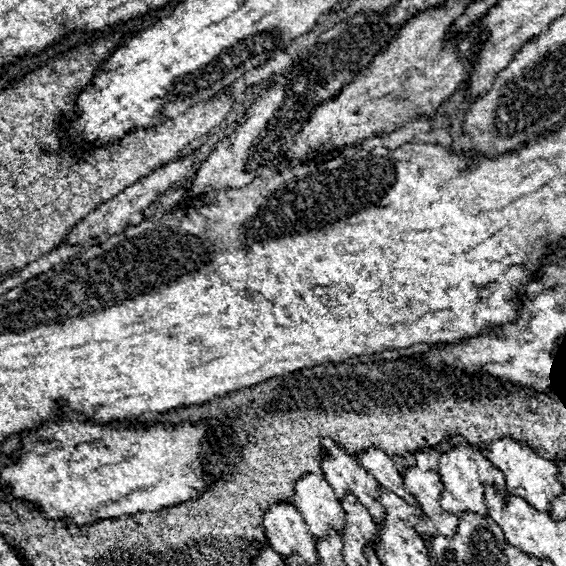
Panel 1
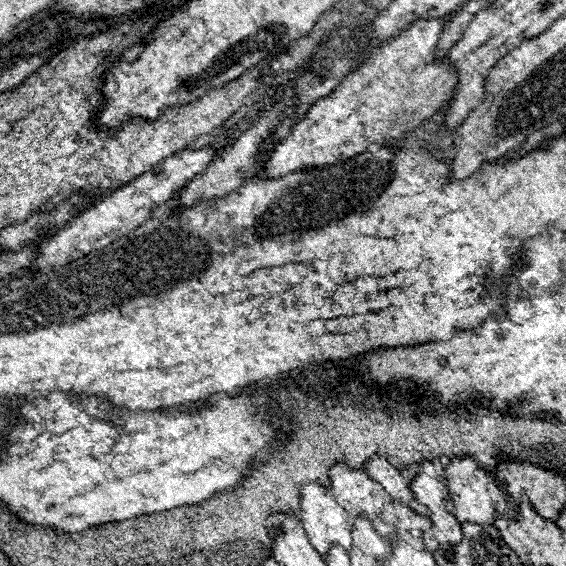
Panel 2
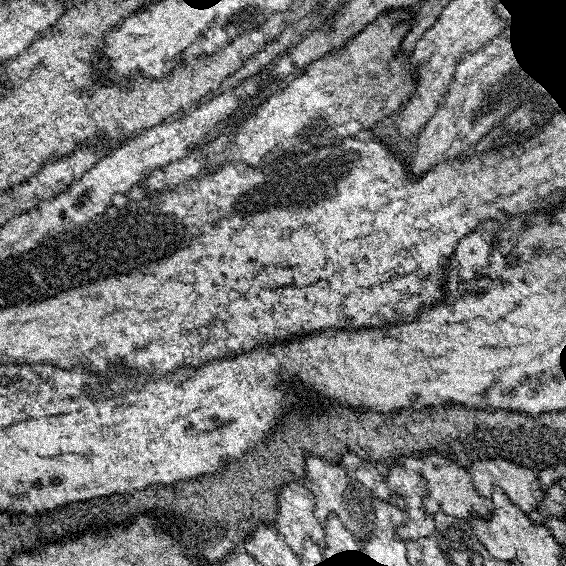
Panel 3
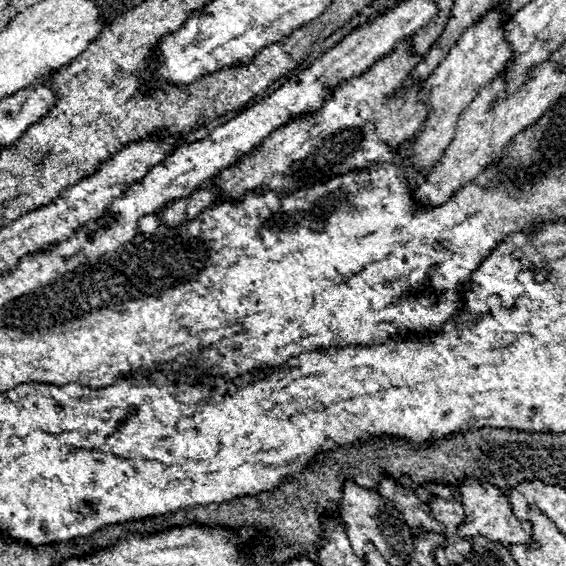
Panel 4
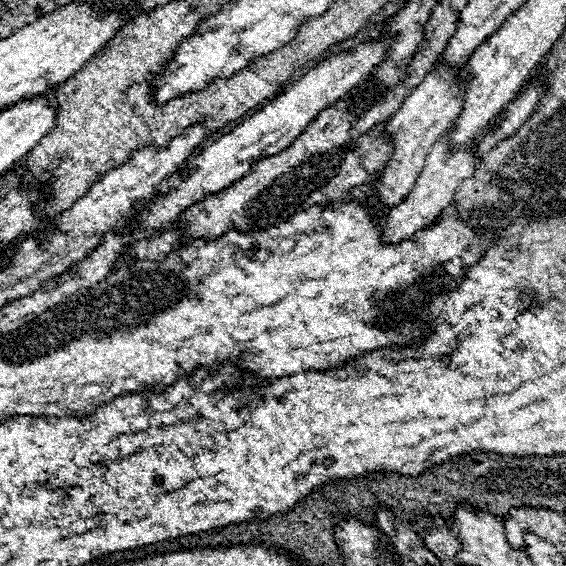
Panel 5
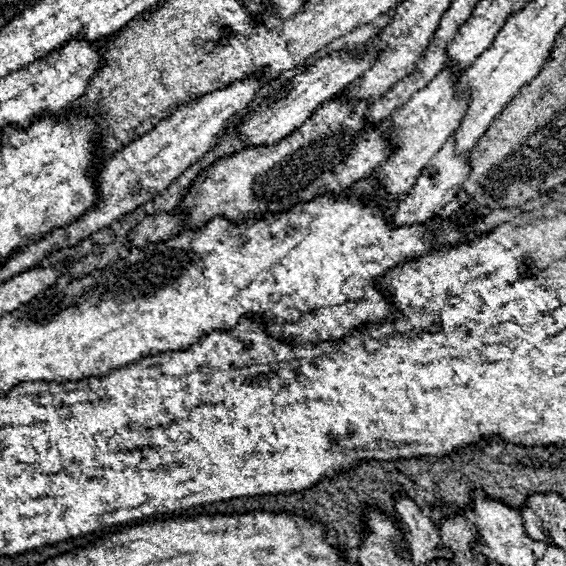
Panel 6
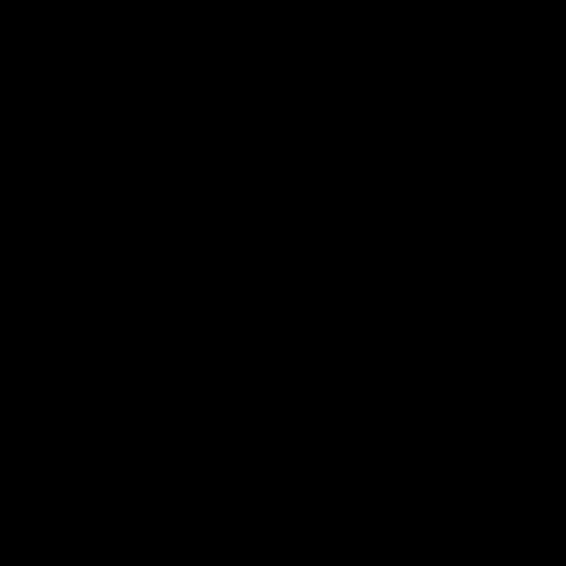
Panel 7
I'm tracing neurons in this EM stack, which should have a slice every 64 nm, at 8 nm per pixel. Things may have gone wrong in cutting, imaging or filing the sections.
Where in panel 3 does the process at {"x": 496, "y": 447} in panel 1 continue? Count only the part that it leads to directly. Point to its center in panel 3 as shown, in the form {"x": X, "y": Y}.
{"x": 522, "y": 486}

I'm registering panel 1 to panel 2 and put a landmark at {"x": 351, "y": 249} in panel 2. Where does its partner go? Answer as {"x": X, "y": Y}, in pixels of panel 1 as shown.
{"x": 351, "y": 249}

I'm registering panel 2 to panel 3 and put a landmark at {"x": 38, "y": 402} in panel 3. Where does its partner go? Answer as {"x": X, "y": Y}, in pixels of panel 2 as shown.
{"x": 69, "y": 425}

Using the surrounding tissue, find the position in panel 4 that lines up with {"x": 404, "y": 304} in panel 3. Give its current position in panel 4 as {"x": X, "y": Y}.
{"x": 433, "y": 321}

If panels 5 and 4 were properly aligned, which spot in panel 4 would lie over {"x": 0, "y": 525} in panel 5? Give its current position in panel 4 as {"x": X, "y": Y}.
{"x": 11, "y": 490}

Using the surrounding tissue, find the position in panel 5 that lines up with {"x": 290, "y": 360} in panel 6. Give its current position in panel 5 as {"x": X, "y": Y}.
{"x": 275, "y": 386}

